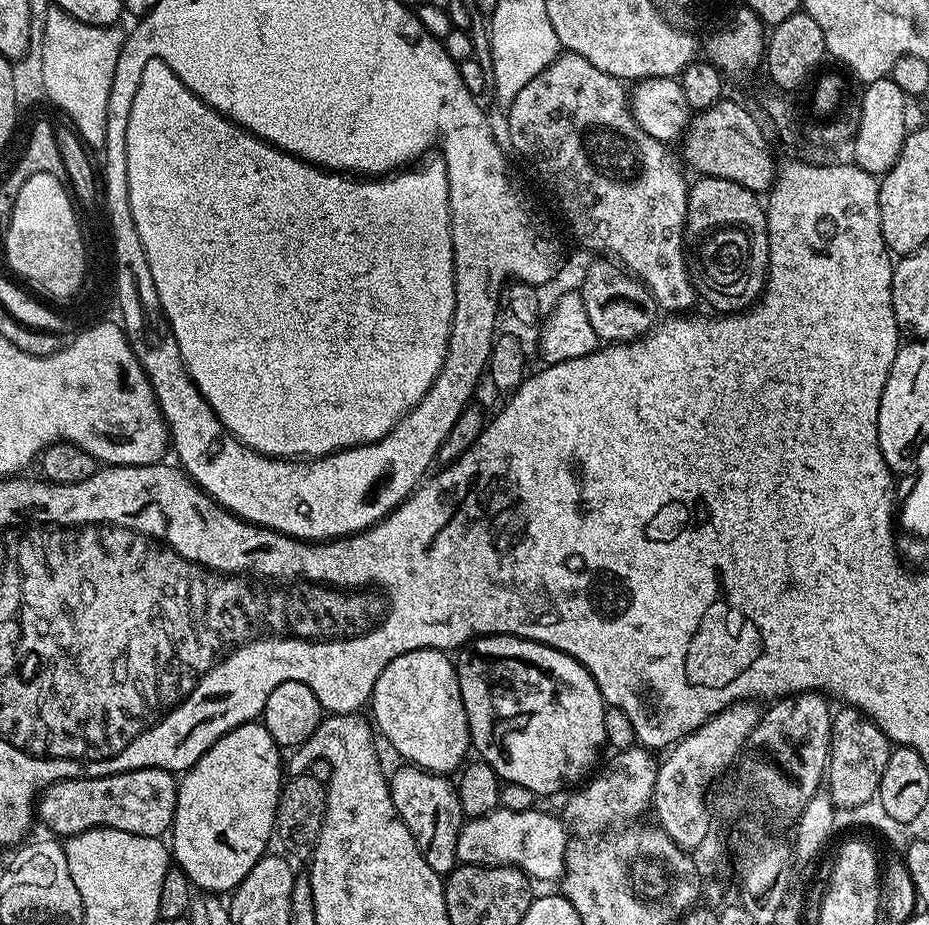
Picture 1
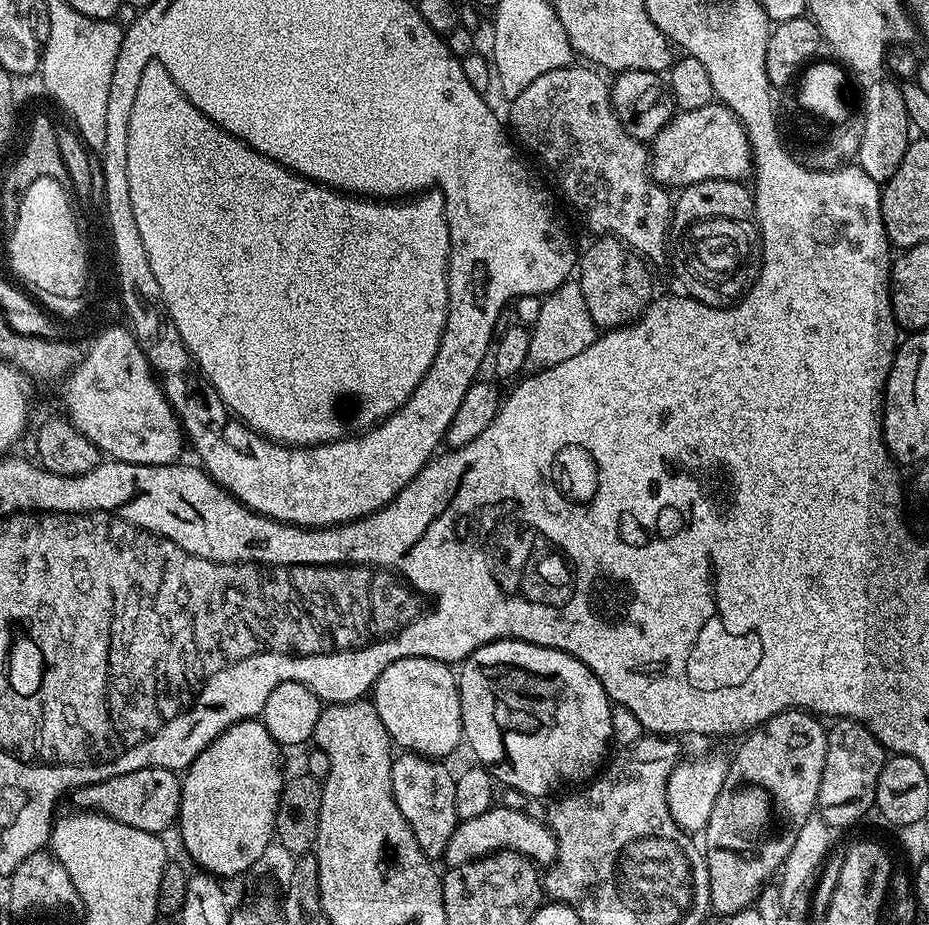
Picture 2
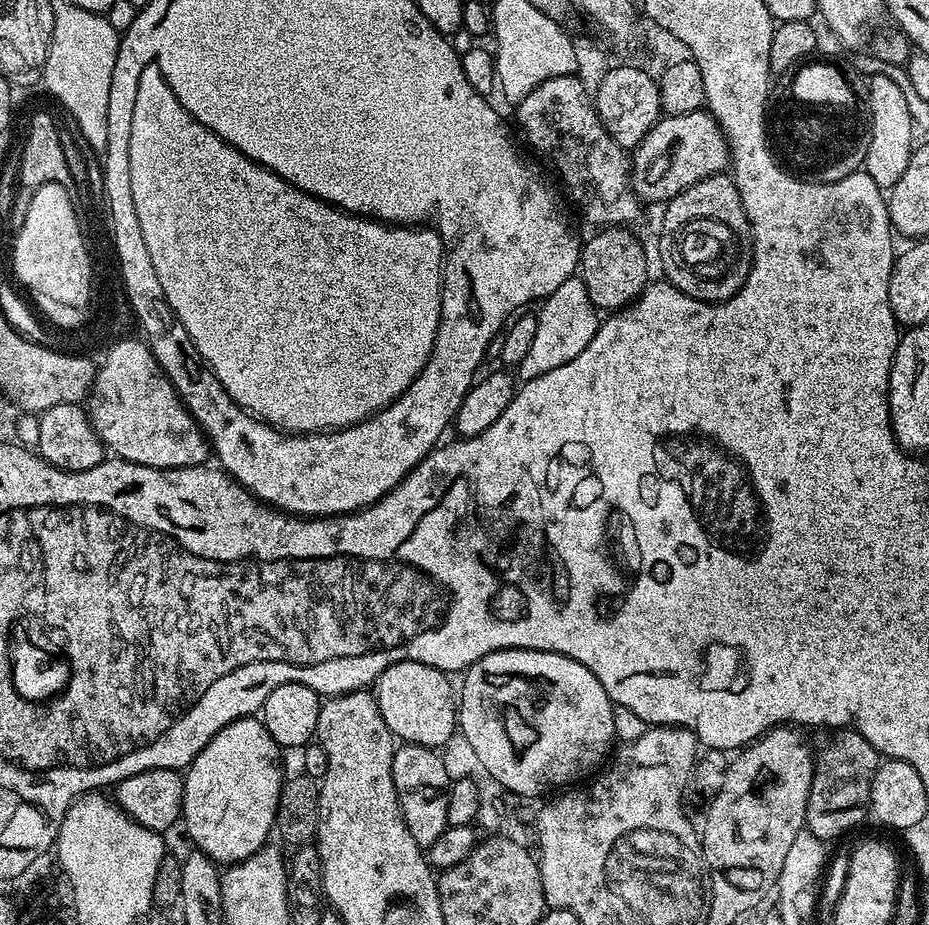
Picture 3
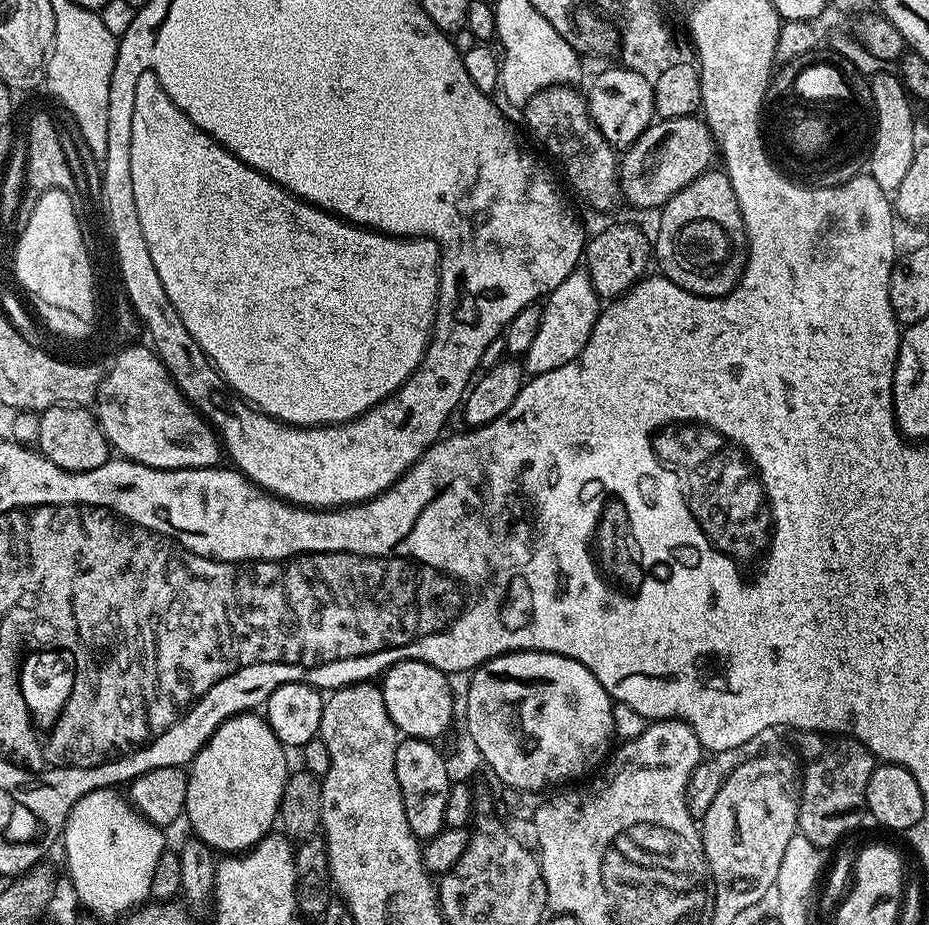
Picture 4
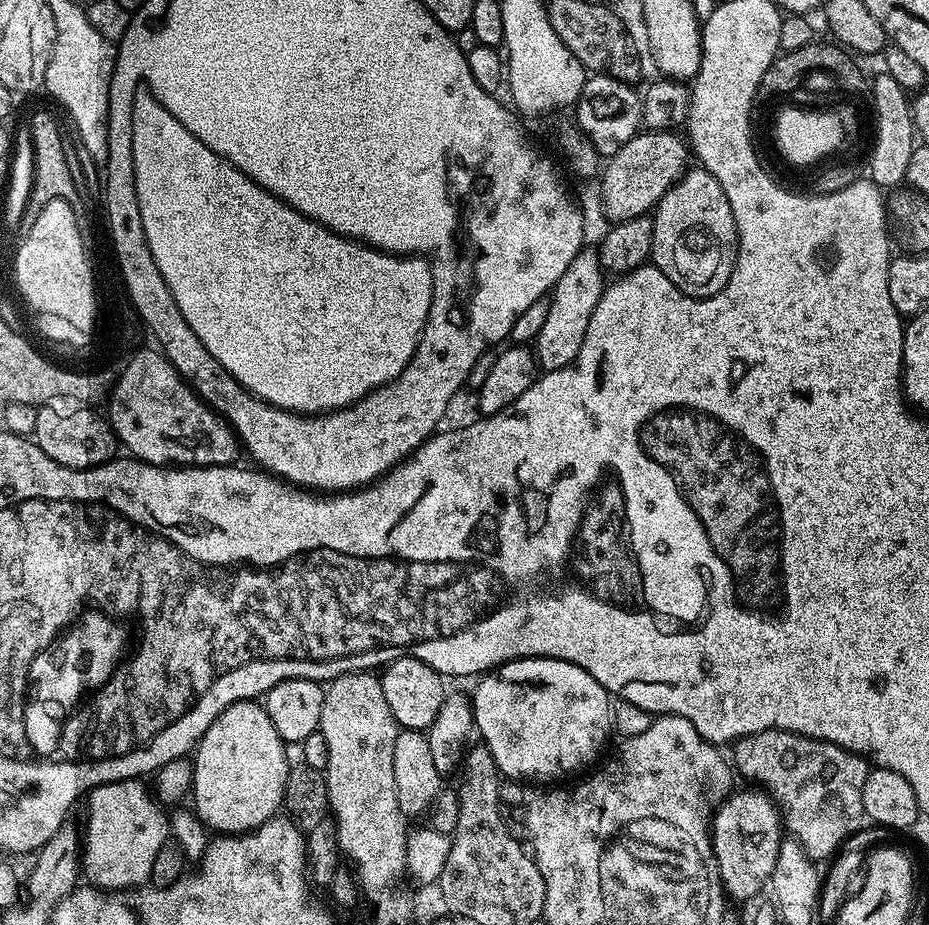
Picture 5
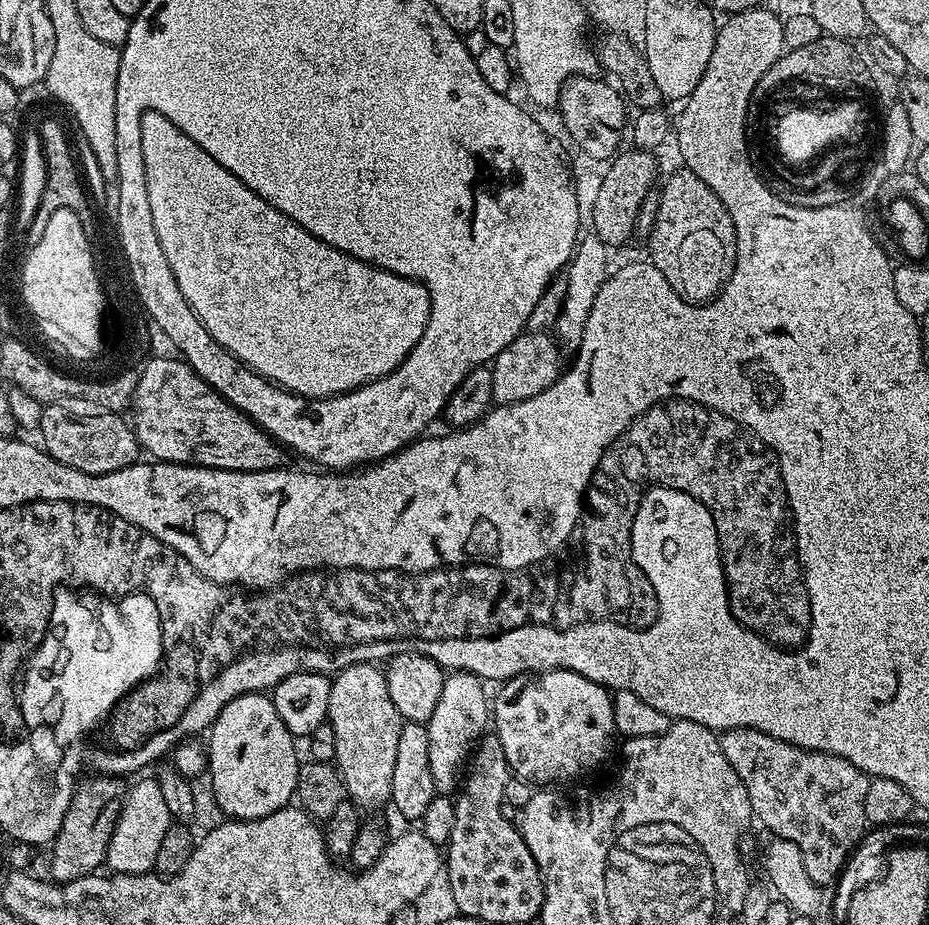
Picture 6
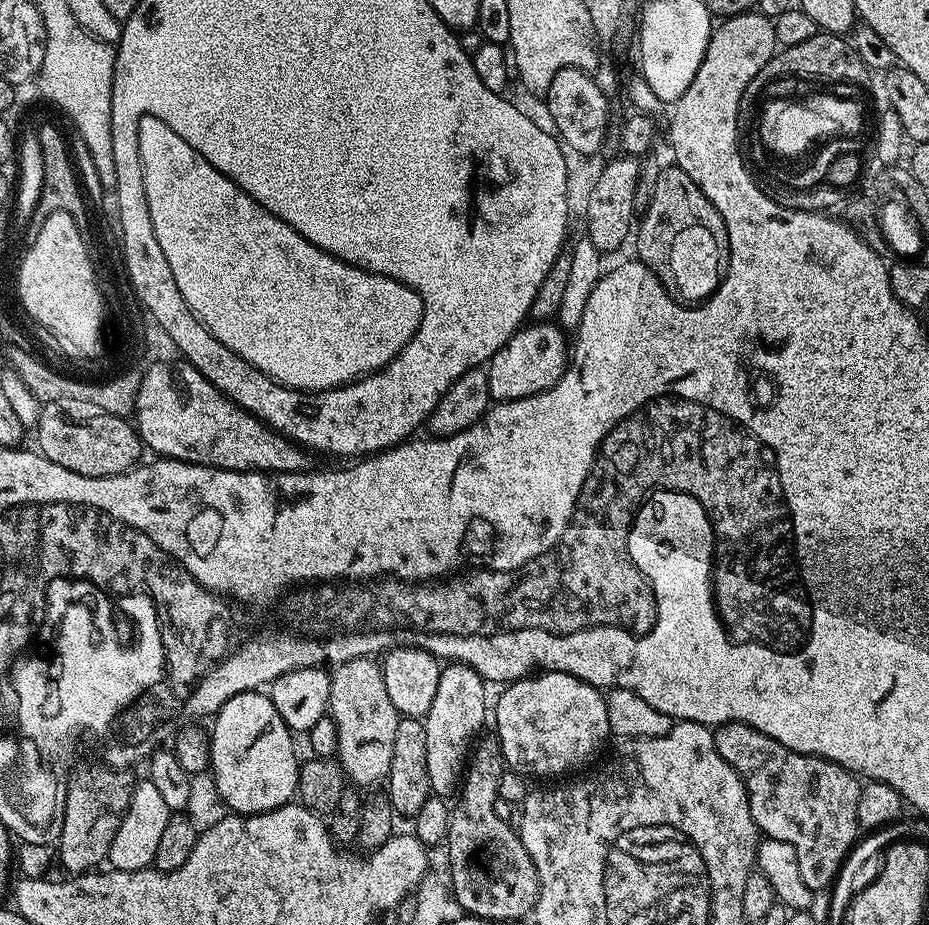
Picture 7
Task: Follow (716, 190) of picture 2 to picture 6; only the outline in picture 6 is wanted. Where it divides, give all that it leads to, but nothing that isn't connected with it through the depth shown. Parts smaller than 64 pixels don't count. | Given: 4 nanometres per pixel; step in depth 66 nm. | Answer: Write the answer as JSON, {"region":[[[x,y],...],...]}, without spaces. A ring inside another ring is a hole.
{"region":[[[687,170],[672,172],[664,180],[660,188],[660,200],[655,201],[656,216],[652,219],[651,228],[647,229],[648,252],[650,262],[670,282],[670,286],[678,295],[689,302],[707,302],[719,293],[722,281],[730,271],[730,261],[736,246],[736,231],[732,225],[730,214],[716,194],[702,178]]]}

